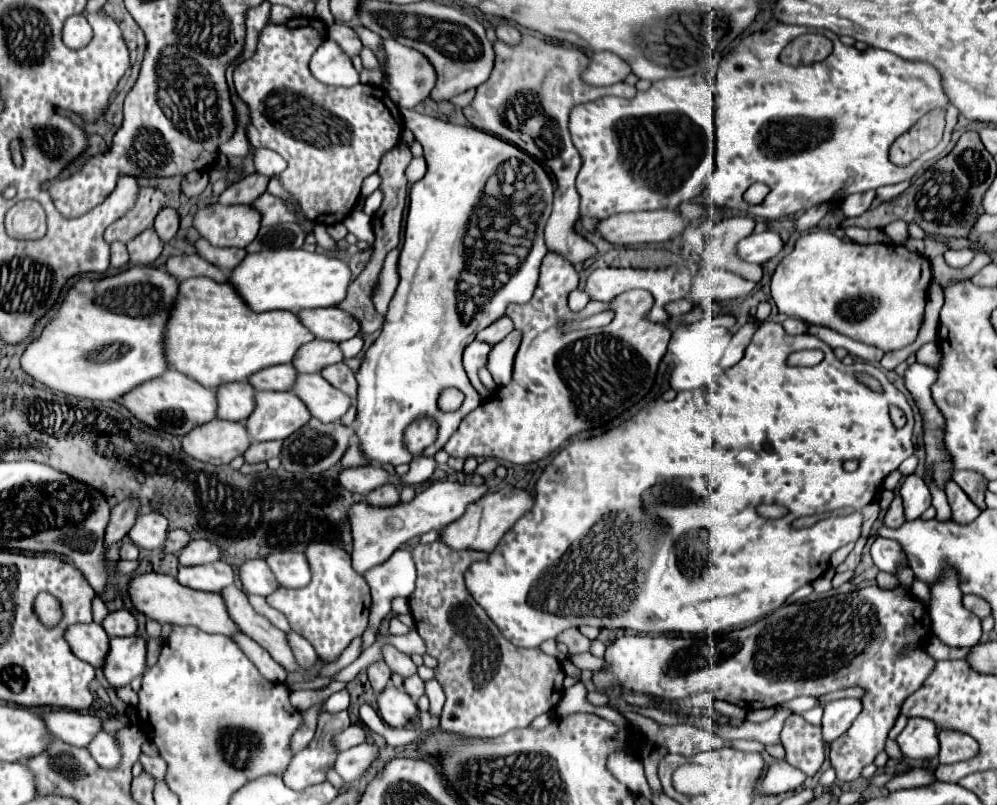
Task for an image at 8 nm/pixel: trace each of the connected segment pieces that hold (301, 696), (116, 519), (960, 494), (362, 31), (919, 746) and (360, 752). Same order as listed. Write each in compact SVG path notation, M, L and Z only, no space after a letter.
M333 682L333 684L329 684L327 688L321 688L321 690L295 690L295 692L291 692L291 704L297 710L305 712L315 704L323 704L331 694L335 694L337 690L343 690L343 688L345 688L345 684Z
M135 498L123 500L117 506L113 506L111 520L109 520L109 526L107 526L107 532L105 532L107 548L121 542L127 536L127 532L135 524L137 516L139 516L139 500L135 500Z
M951 480L945 488L945 494L949 498L949 506L953 510L953 520L957 524L967 524L967 522L973 522L979 514L981 514L981 508L977 508L969 498L967 494Z
M355 26L353 28L355 30L355 34L359 36L359 40L363 42L363 46L367 46L367 48L371 48L373 52L375 52L375 56L377 56L377 60L379 60L379 64L383 64L383 52L381 52L381 38L377 36L377 34L373 34L373 32L369 32L367 28L363 28L363 26Z
M911 718L905 730L897 736L897 744L905 758L913 760L929 760L939 754L937 728L931 720Z
M371 742L349 748L339 754L339 758L335 762L335 770L345 780L347 786L353 786L361 780L361 776L369 770L369 766L379 758L379 752L381 752L379 746L375 746Z

